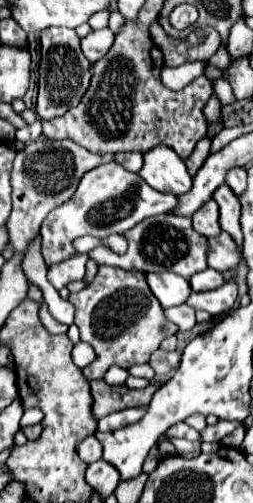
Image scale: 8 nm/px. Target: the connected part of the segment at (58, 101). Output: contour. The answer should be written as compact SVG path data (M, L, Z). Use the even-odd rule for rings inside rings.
M50 28L42 30L42 60L40 60L40 92L36 102L36 114L42 120L64 114L68 108L80 102L84 90L90 84L90 62L80 50L80 38L70 28Z

